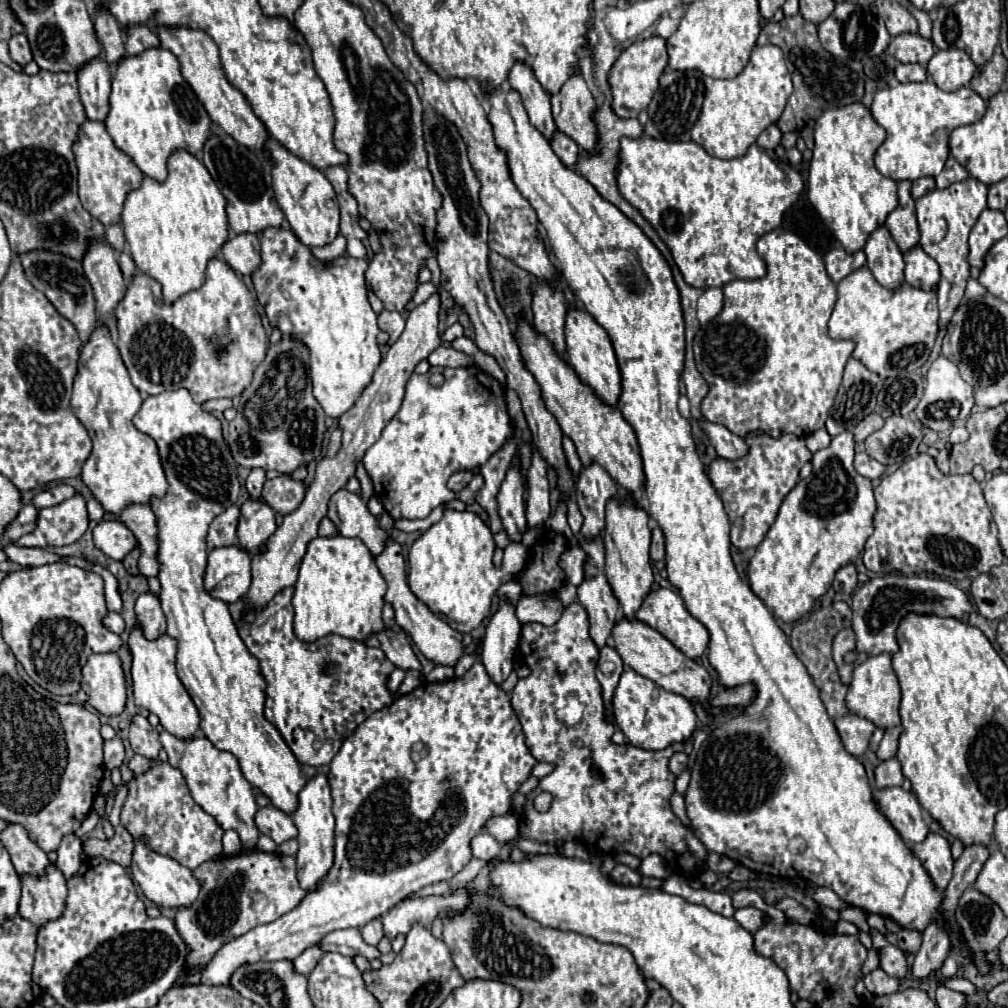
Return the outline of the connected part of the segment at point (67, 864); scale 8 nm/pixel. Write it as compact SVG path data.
M69 833L65 835L65 839L61 841L59 849L57 849L57 867L63 871L63 875L69 879L69 875L75 875L79 865L81 865L81 859L79 859L79 853L83 849L83 843L81 839L75 835L75 833Z

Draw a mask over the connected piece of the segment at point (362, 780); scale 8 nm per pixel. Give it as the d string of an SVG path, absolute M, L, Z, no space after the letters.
M477 661L463 677L453 677L449 681L437 681L437 683L429 683L423 681L417 689L413 689L407 695L401 695L399 699L395 699L391 705L375 711L373 715L369 715L355 731L351 737L347 737L339 749L339 753L331 759L329 763L329 783L331 783L331 795L333 795L333 815L335 815L335 861L329 869L329 873L321 879L321 883L309 891L301 903L291 909L289 913L281 915L279 919L259 925L255 929L251 929L249 933L225 943L217 955L205 965L205 969L201 971L201 983L203 985L227 985L229 983L229 975L233 975L233 971L241 965L241 963L257 963L257 961L273 961L273 959L295 959L297 955L301 955L307 947L315 945L317 941L321 941L321 937L325 937L329 931L337 931L337 929L361 929L363 925L367 925L369 921L373 921L375 917L385 915L391 907L395 907L403 897L407 897L413 891L419 891L425 885L437 883L437 881L445 881L451 879L455 873L459 873L469 861L471 861L471 847L469 841L473 839L473 835L481 833L485 821L489 817L495 815L505 815L511 811L511 795L519 789L519 785L529 777L533 765L537 761L533 759L533 755L529 753L527 745L525 745L525 733L521 729L521 723L517 719L517 713L511 707L511 699L509 693L505 693L485 671L483 663Z

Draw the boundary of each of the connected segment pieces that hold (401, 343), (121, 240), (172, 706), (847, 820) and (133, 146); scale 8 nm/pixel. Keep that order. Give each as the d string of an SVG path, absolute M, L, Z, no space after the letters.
M433 293L425 303L417 305L407 315L405 331L401 333L397 343L389 347L389 351L387 351L385 359L379 363L371 383L363 389L363 393L359 395L355 405L345 415L339 417L337 425L339 425L339 429L343 433L343 447L341 447L341 451L333 459L323 457L317 463L315 479L309 485L309 491L307 491L303 503L301 503L301 507L295 509L293 513L285 515L283 523L267 539L263 551L253 555L253 581L251 581L249 591L243 597L245 599L243 615L249 613L249 611L265 609L265 605L273 599L275 593L279 593L285 587L293 587L293 583L297 581L297 567L301 565L301 559L305 555L305 547L307 547L309 539L317 537L317 527L319 527L319 521L325 517L325 507L329 503L329 495L333 495L333 491L339 491L341 487L347 485L349 477L355 475L357 461L379 439L385 423L401 409L405 383L409 381L409 375L413 373L415 365L421 359L427 359L429 353L441 345L439 331L437 331L439 309L441 309L439 293Z
M119 223L105 225L105 239L113 249L117 249L117 251L125 249L125 235L123 235L123 227Z
M137 623L127 639L127 647L131 651L133 663L131 663L131 679L133 679L133 697L137 707L149 709L149 713L155 713L169 733L181 737L181 739L191 739L197 733L199 725L199 715L193 699L185 691L183 683L177 677L175 671L175 651L177 651L177 641L169 635L161 635L153 641L145 639L141 625Z
M495 87L493 91L483 93L483 97L487 99L487 103L491 105L487 119L493 127L493 137L495 137L495 145L499 151L505 153L507 157L507 167L511 173L511 179L515 183L515 187L521 191L521 195L531 203L531 207L537 213L537 219L541 223L541 227L547 233L547 243L553 251L553 255L557 257L557 267L561 269L563 279L567 281L569 289L581 299L581 303L585 305L585 309L595 317L595 321L609 333L609 339L613 343L615 349L615 357L619 363L619 371L621 371L621 395L617 401L619 411L623 413L623 417L629 421L629 425L635 429L637 441L639 441L639 451L641 451L641 459L643 459L643 473L645 473L645 509L649 511L649 515L657 521L657 525L661 527L663 535L665 535L665 563L667 563L667 573L669 573L669 581L679 589L687 611L699 619L711 639L709 639L709 663L713 665L713 669L719 675L719 683L725 689L733 689L737 685L743 683L751 683L757 689L755 699L743 707L739 713L727 717L721 725L717 725L715 729L711 729L707 733L707 739L703 741L703 745L697 751L697 763L693 763L691 767L691 781L685 793L685 809L687 809L687 817L691 821L691 829L693 835L707 847L707 851L711 853L719 853L719 855L727 855L729 859L733 859L735 863L755 871L755 873L769 873L773 877L787 877L787 879L805 879L811 881L815 885L821 887L829 887L833 889L843 901L847 901L853 907L863 909L865 913L877 913L881 917L891 917L895 919L901 927L909 927L909 929L917 929L923 931L925 923L929 923L929 919L933 919L933 915L937 915L937 903L941 903L941 891L933 891L933 883L929 883L929 875L925 875L925 869L921 867L921 863L917 863L917 859L913 859L913 855L909 855L909 847L905 845L905 841L897 835L897 831L893 831L893 825L881 815L881 811L877 811L877 805L873 803L873 789L867 781L865 775L865 767L861 765L861 761L853 755L849 755L837 735L837 729L831 723L831 717L825 711L825 705L821 703L819 697L819 689L815 687L811 675L807 673L805 665L797 659L795 651L789 645L787 635L783 633L783 629L777 625L775 617L771 615L771 611L765 607L765 603L749 589L747 583L741 581L741 577L735 571L735 565L731 561L731 543L729 543L729 519L723 507L723 501L717 493L717 489L713 487L713 483L709 481L709 477L705 475L705 467L697 455L695 449L695 441L691 435L691 423L679 413L677 409L677 401L679 401L679 377L683 373L683 355L685 355L685 335L683 335L683 311L681 311L681 299L679 299L679 289L673 281L671 269L665 261L665 257L661 255L661 251L647 239L647 235L631 221L627 219L613 203L609 203L607 199L603 199L597 189L575 169L567 167L561 163L561 159L553 153L553 149L549 147L549 141L531 125L527 111L523 107L521 95L515 89L503 89L503 87Z
M151 47L139 55L125 55L117 63L111 77L105 127L115 145L135 161L143 175L163 181L167 177L167 159L175 149L187 149L193 155L201 151L211 131L211 119L183 79L177 57L163 47Z

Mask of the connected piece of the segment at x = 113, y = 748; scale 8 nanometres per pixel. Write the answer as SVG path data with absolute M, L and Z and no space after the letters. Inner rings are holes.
M111 739L111 741L105 741L105 767L107 769L115 769L115 767L121 767L125 761L125 749L123 749L123 743L121 739Z

